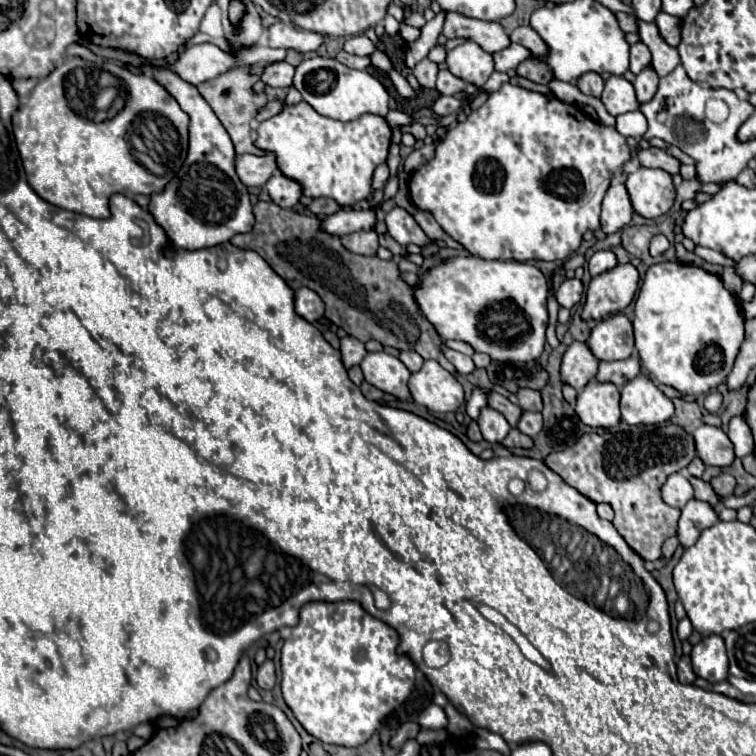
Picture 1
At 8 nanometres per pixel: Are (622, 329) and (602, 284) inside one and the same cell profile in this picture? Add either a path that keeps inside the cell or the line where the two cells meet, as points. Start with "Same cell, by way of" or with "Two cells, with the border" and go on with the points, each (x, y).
Two cells, with the border (593, 323), (600, 322), (602, 319), (605, 319), (610, 315), (615, 315), (622, 312)

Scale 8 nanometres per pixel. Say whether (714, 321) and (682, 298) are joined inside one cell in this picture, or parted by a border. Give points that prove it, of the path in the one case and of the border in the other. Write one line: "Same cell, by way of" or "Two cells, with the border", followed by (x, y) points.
Same cell, by way of (714, 318)

